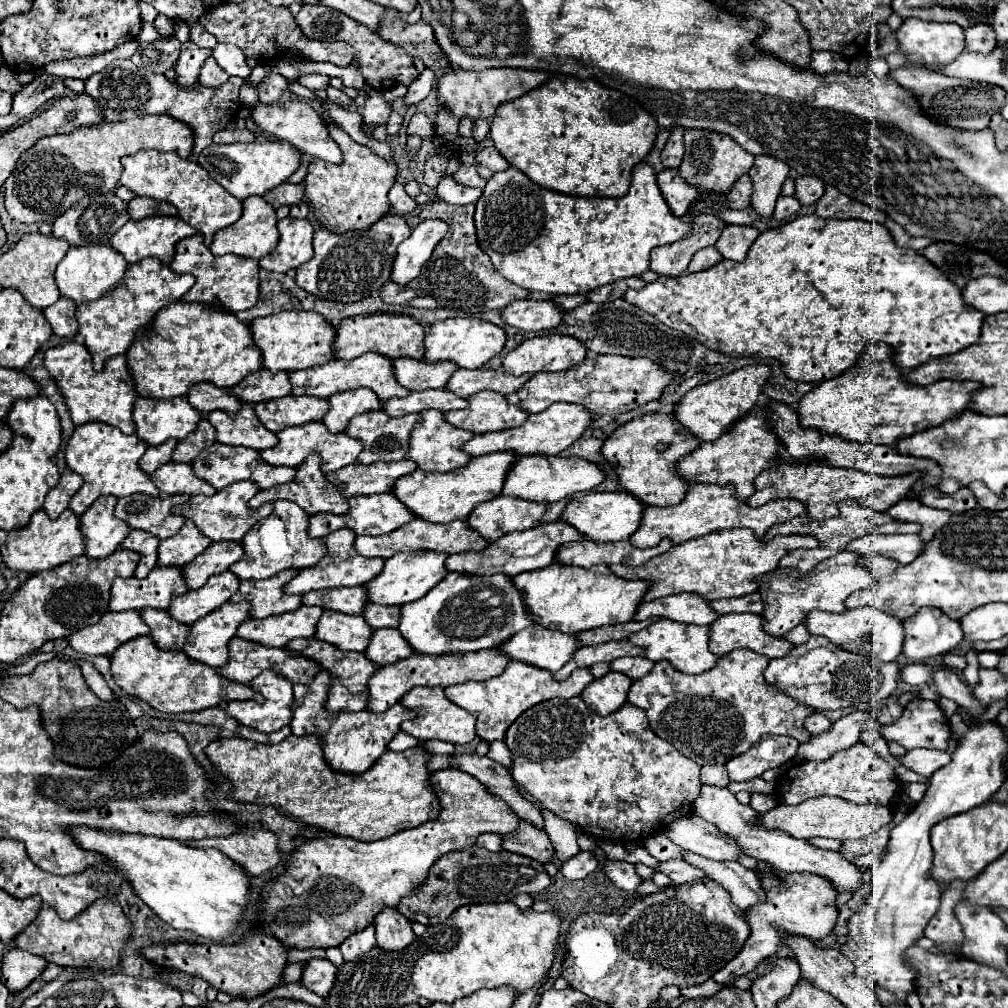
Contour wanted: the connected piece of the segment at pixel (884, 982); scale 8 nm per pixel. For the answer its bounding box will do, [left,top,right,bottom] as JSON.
[841,724,1007,1002]

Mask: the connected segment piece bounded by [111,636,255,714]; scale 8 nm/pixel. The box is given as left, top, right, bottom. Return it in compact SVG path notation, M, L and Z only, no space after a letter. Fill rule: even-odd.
M151 636L133 638L121 644L111 656L111 672L127 694L145 700L159 712L199 712L213 706L225 706L231 700L249 700L255 696L251 686L227 680L215 668L189 658L183 650L161 650Z

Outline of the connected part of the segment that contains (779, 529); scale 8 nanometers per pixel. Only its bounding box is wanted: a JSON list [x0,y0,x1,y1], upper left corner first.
[763,500,921,572]

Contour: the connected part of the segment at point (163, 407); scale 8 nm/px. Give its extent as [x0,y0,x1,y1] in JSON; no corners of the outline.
[133,396,203,444]

